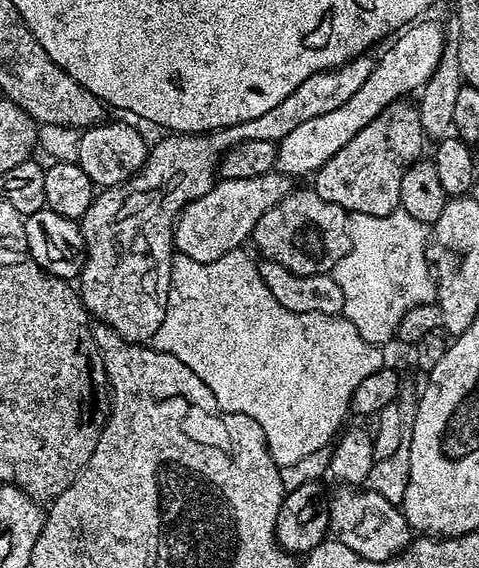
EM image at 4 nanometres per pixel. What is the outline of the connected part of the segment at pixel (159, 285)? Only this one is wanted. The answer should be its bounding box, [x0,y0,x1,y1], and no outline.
[76,54,375,345]

